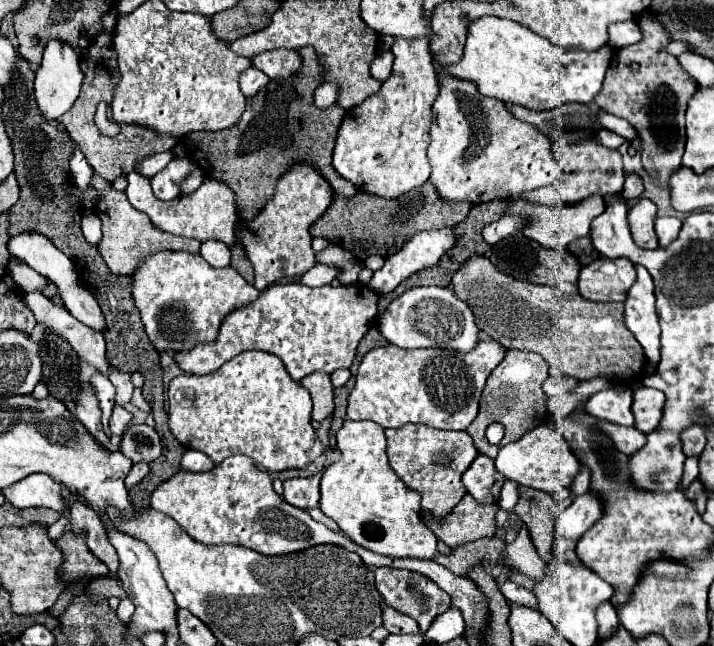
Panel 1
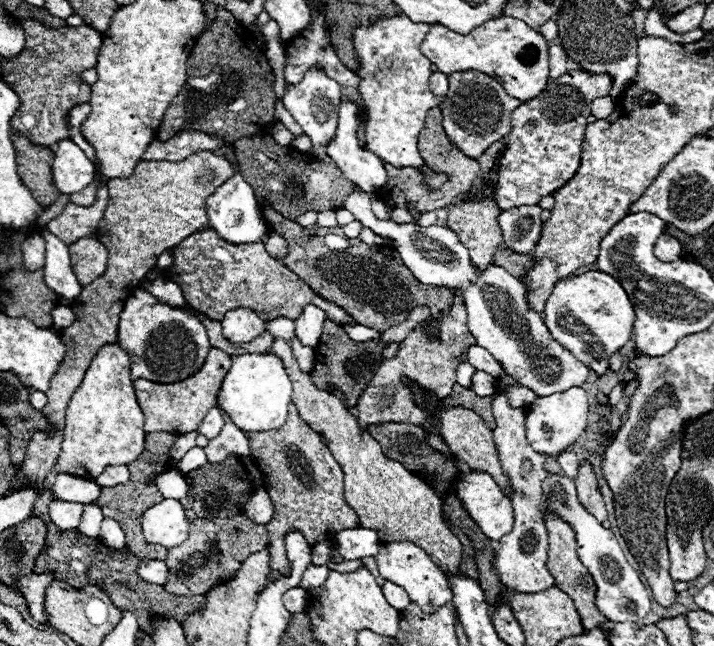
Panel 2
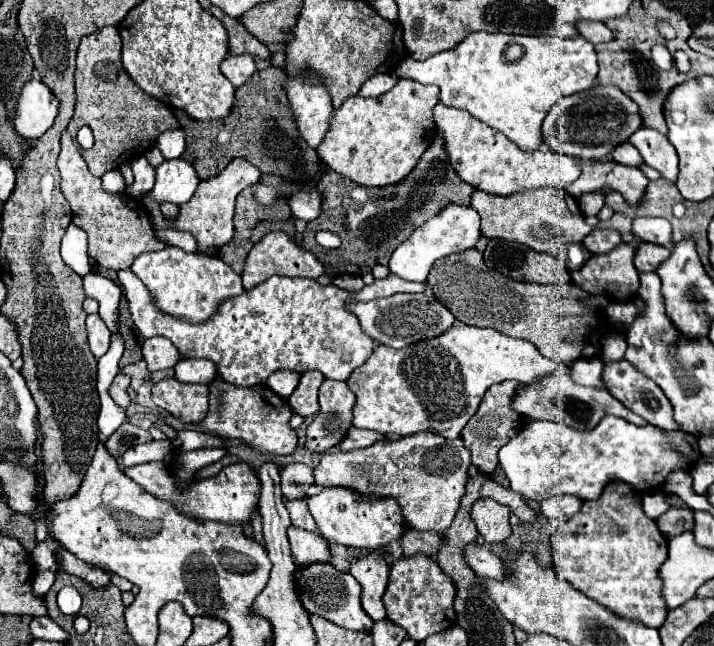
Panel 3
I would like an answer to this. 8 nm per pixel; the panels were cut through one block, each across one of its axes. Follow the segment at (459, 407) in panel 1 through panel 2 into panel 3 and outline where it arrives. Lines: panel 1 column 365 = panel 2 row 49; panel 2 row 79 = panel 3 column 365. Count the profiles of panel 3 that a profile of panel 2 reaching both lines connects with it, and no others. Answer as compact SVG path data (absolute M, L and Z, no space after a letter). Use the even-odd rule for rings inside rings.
M454 324L448 332L438 338L420 340L400 350L390 346L376 346L372 356L356 368L346 380L350 390L356 394L354 426L374 430L384 436L408 436L416 432L438 432L446 438L458 438L460 430L478 410L484 392L502 380L518 380L522 384L538 382L540 378L554 374L558 362L544 358L538 348L526 340L504 336L492 328L476 328L466 324Z

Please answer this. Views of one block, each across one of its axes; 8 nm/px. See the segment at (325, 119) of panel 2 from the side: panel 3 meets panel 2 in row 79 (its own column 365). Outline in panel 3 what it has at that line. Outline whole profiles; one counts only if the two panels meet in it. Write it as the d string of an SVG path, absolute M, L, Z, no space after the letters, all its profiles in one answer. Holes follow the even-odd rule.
M396 294L388 298L378 298L370 302L358 302L348 306L350 312L354 312L360 320L360 326L368 336L372 336L376 342L392 348L404 348L418 340L428 340L444 334L448 328L454 326L456 318L452 312L442 306L442 302L434 294Z

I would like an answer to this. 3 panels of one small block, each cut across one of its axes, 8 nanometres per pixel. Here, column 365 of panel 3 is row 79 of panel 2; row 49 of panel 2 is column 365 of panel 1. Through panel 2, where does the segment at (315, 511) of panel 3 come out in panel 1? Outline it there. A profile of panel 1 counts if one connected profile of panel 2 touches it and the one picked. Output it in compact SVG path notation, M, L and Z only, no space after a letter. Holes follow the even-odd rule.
M346 420L344 426L336 434L336 446L340 450L340 460L330 464L320 482L320 510L330 516L340 530L358 546L368 548L376 554L390 556L390 558L418 558L418 560L432 560L438 554L436 536L422 524L420 518L420 494L410 490L390 468L386 460L386 436L384 428L376 422L354 422Z

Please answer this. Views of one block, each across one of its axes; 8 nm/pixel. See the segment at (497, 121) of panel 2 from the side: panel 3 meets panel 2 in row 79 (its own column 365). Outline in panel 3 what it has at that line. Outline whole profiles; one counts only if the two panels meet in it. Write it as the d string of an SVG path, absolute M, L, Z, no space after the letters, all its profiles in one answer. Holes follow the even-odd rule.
M424 432L404 438L384 438L384 442L362 450L326 452L314 468L314 480L318 486L348 486L360 494L392 496L402 506L402 514L412 528L444 534L464 496L468 468L470 450L462 438L450 440Z

